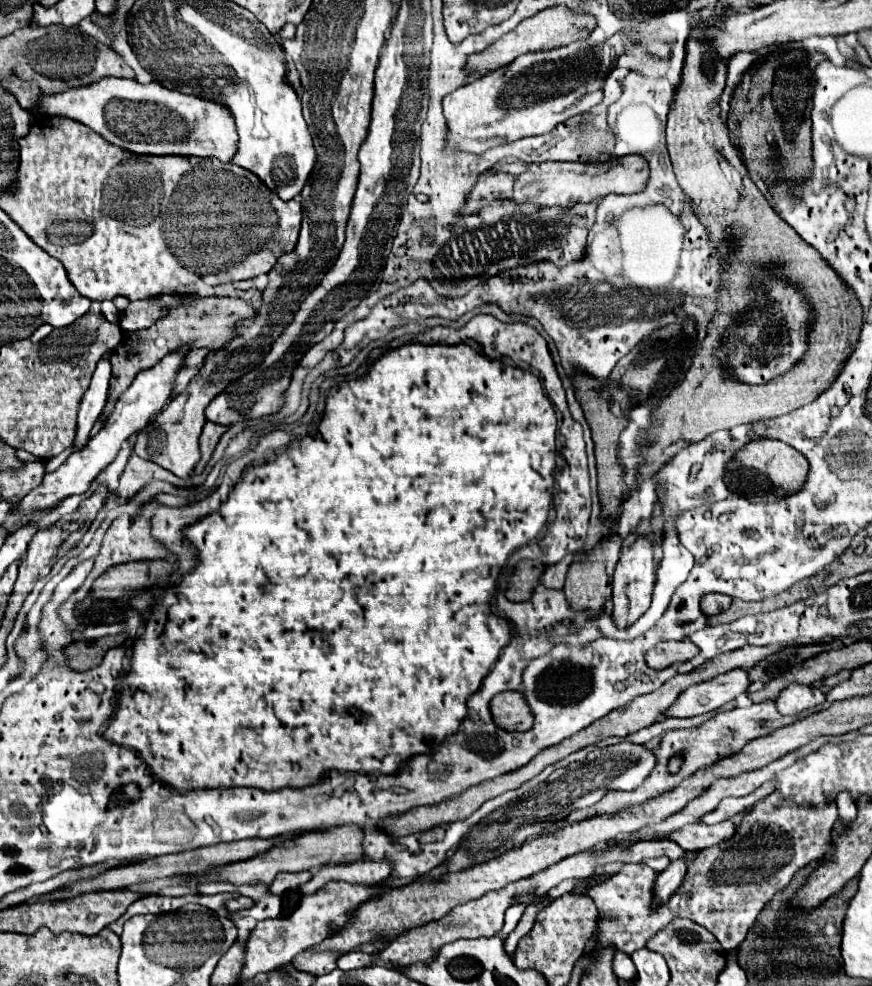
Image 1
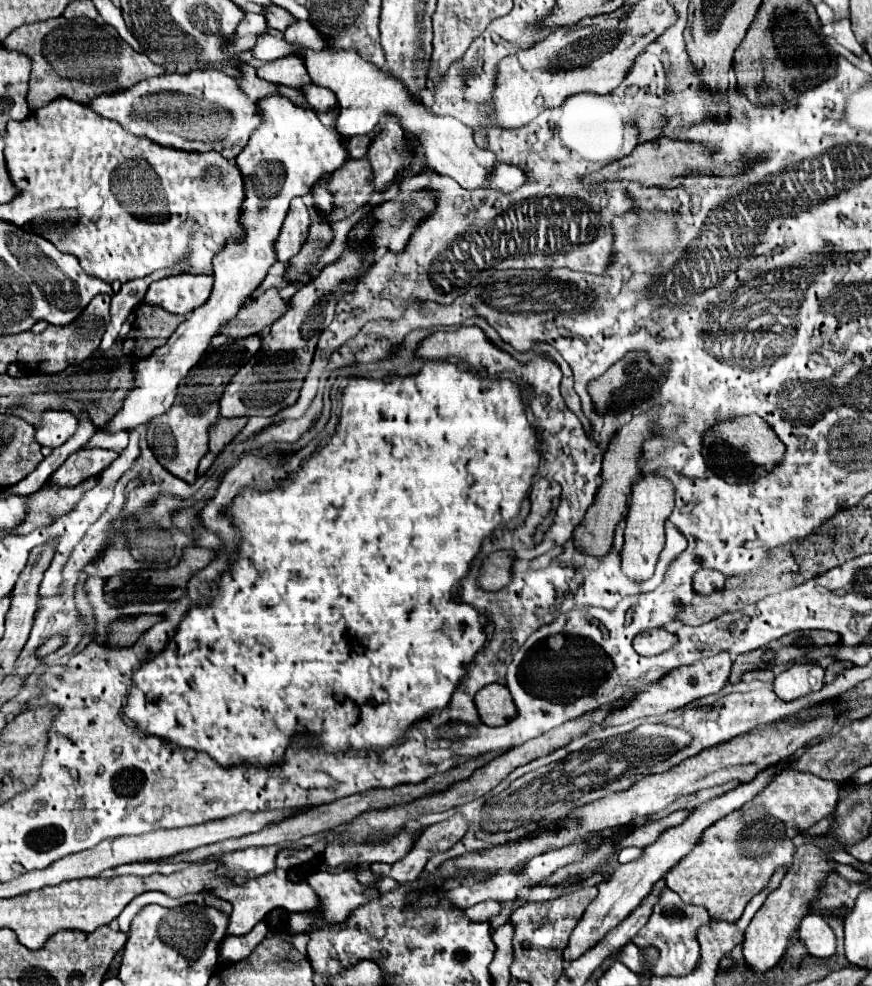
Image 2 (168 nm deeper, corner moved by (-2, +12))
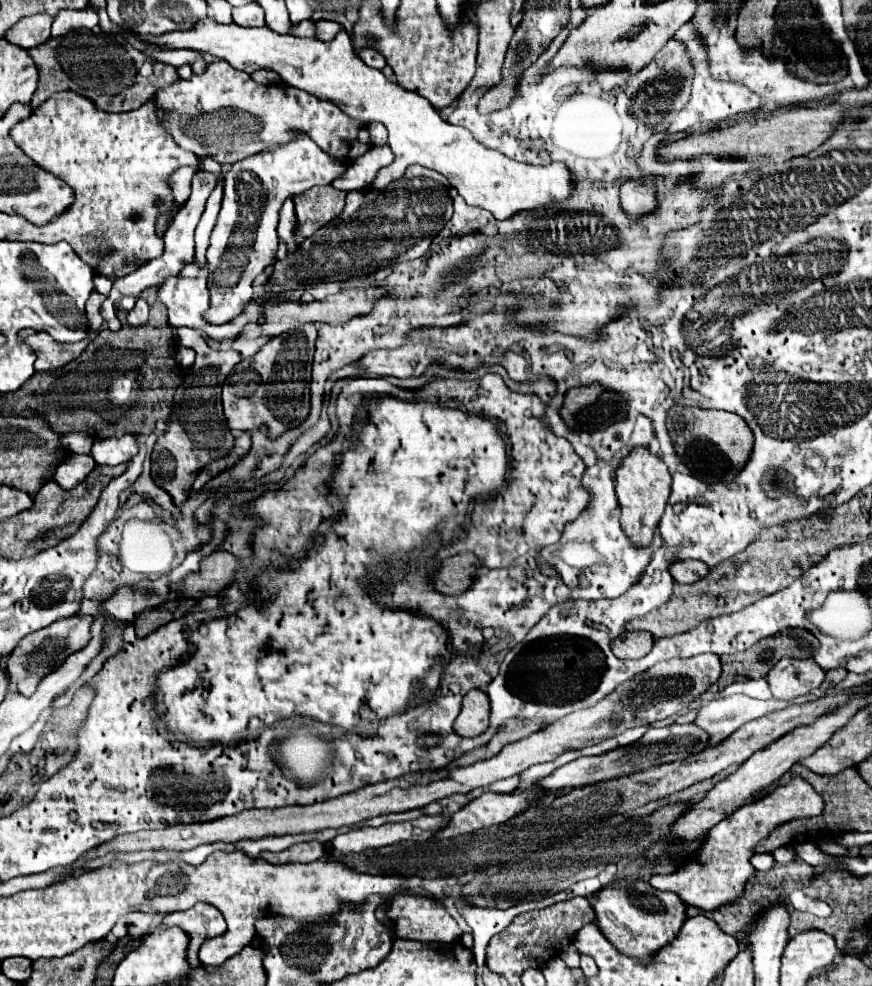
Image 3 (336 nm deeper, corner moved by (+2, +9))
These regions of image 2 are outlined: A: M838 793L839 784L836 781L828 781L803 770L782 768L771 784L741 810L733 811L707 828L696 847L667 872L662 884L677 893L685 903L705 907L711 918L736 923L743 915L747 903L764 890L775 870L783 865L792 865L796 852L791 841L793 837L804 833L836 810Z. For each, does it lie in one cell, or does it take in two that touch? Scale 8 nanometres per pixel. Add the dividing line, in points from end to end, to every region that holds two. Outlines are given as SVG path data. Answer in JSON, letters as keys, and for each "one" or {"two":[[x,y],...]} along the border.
{"A":"one"}

